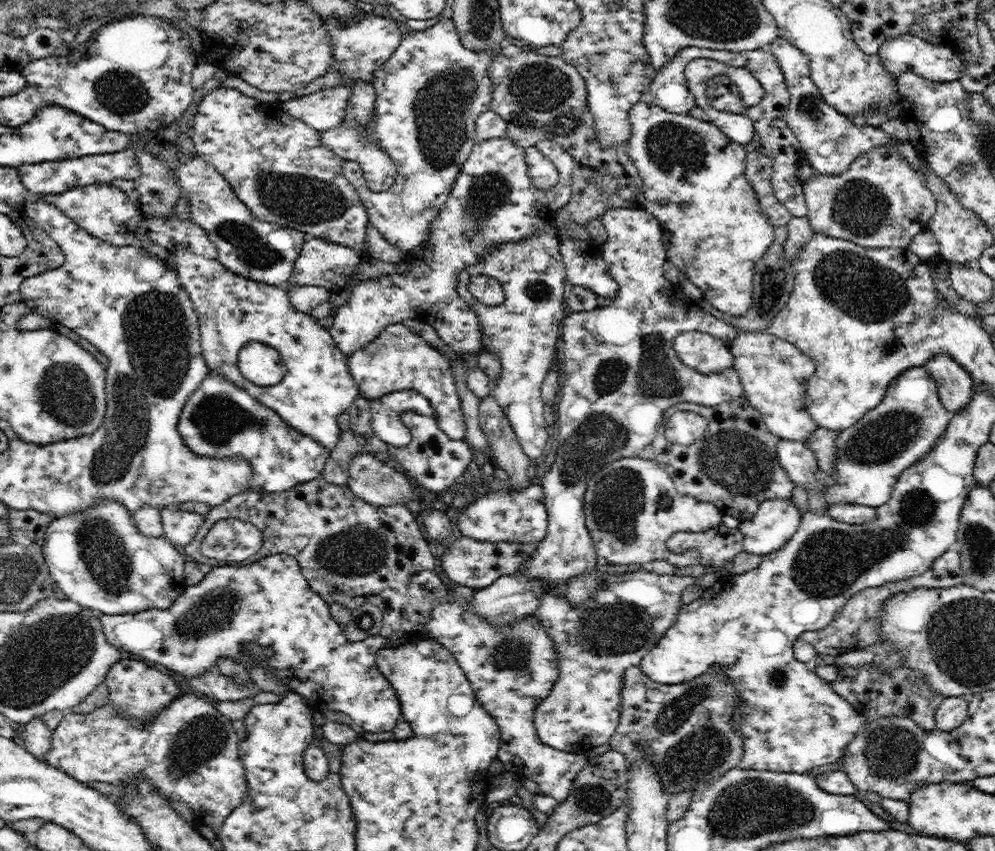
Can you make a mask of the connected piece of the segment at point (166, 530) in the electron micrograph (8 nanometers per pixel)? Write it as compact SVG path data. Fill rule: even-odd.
M168 505L161 509L163 537L172 544L185 547L196 536L204 520L204 515L192 510L181 510L178 506Z

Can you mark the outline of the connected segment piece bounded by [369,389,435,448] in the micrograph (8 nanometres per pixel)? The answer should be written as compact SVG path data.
M414 389L389 392L379 399L371 399L369 404L374 435L394 447L404 446L409 439L401 422L405 411L413 411L427 419L435 416L429 400Z

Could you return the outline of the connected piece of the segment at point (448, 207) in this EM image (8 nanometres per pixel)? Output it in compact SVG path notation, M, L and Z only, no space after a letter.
M510 137L474 142L469 157L462 164L461 171L455 178L446 202L434 220L431 220L422 244L401 256L401 260L408 265L408 273L395 273L361 281L352 287L346 304L336 310L334 324L328 330L346 357L366 350L367 346L376 341L390 324L396 325L408 319L424 322L433 327L442 343L446 343L454 352L464 354L482 350L483 327L478 314L461 299L456 290L458 274L464 270L464 266L478 264L480 258L486 256L490 248L500 246L502 242L520 242L528 236L538 234L544 224L555 226L556 208L564 208L570 202L573 191L571 187L571 172L574 166L572 155L568 154L556 141L540 140L535 145L554 163L559 172L558 186L550 195L534 187L534 183L530 181L530 173L528 173L525 148L514 143Z

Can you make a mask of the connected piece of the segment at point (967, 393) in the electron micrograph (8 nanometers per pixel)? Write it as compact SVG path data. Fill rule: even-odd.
M946 353L934 355L924 366L938 389L939 399L950 415L962 410L970 402L973 393L971 375Z

